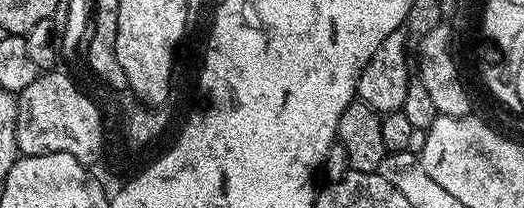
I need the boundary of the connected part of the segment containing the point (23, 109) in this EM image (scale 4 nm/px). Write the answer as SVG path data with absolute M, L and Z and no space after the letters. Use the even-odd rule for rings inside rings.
M54 69L38 74L27 89L17 95L17 149L21 155L42 155L43 153L71 153L79 162L89 165L96 155L102 154L104 137L99 137L97 131L103 127L103 115L97 112L97 107L68 79L60 75L60 70Z

